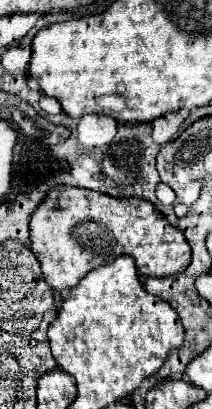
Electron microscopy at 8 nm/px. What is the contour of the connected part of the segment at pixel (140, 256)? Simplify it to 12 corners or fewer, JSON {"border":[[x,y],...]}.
{"border":[[54,186],[32,214],[46,282],[74,288],[122,254],[144,276],[190,264],[148,200]]}

